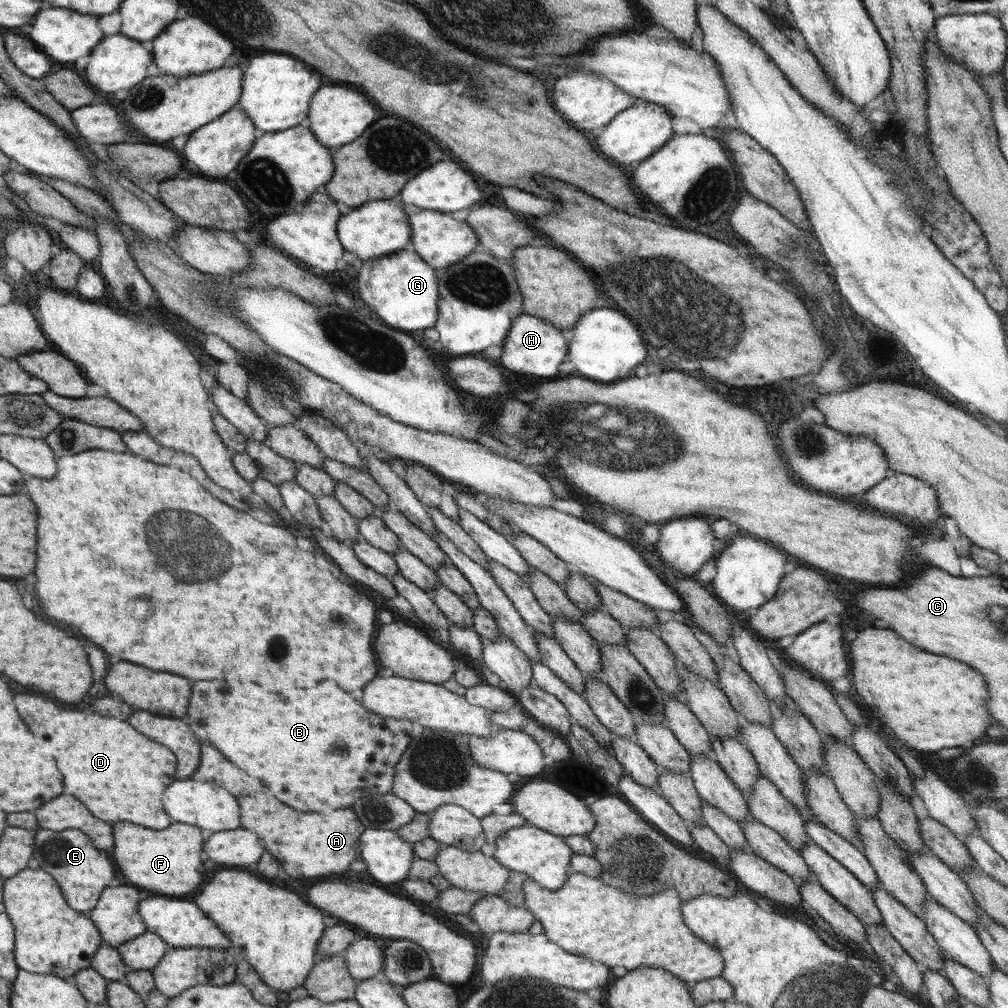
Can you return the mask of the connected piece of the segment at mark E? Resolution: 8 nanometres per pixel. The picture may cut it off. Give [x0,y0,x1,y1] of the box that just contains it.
[32,828,118,912]

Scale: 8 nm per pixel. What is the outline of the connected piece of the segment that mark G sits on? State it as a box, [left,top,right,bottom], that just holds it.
[356,251,439,330]

